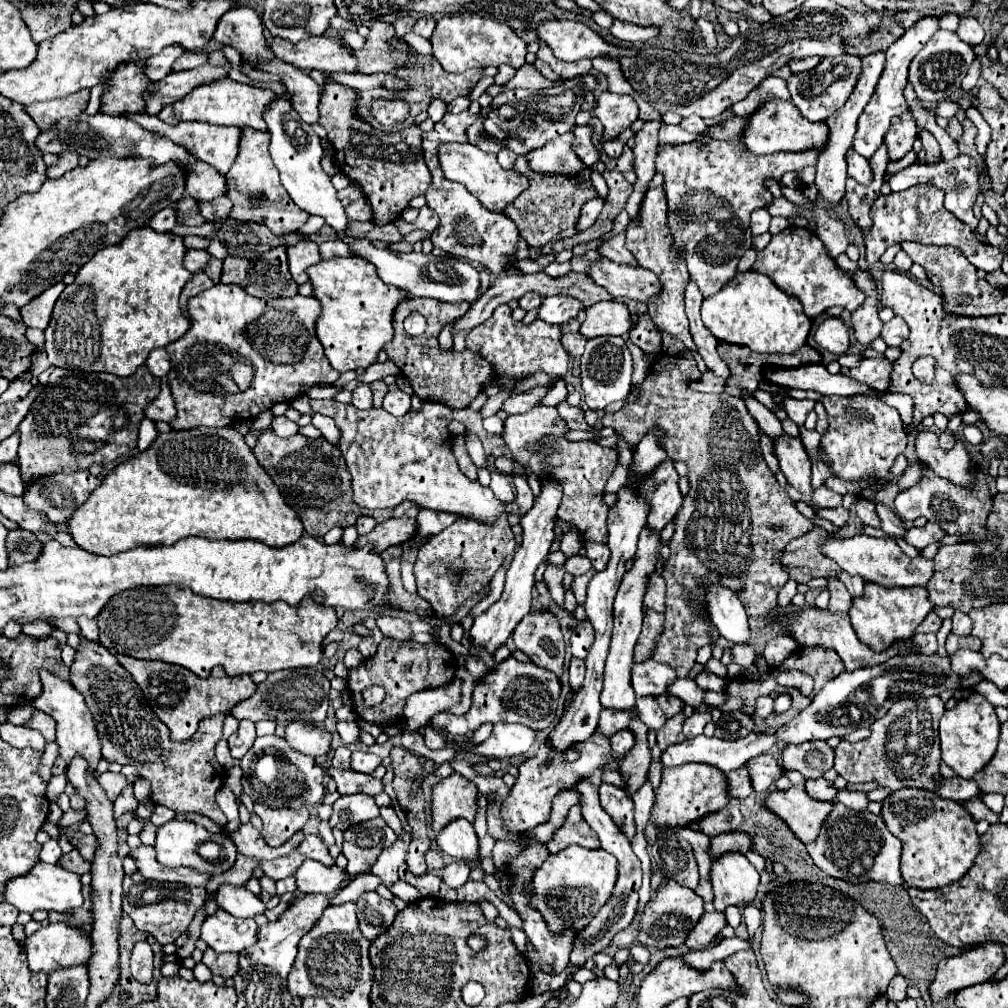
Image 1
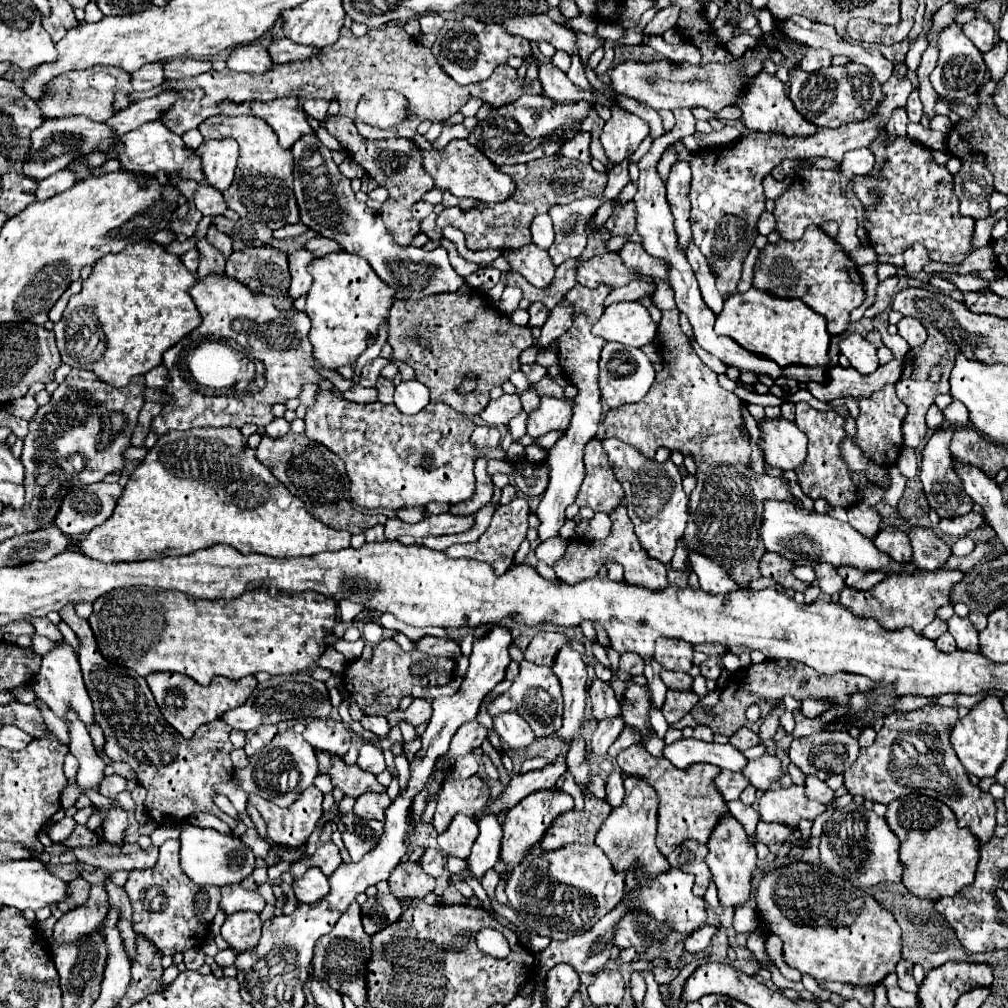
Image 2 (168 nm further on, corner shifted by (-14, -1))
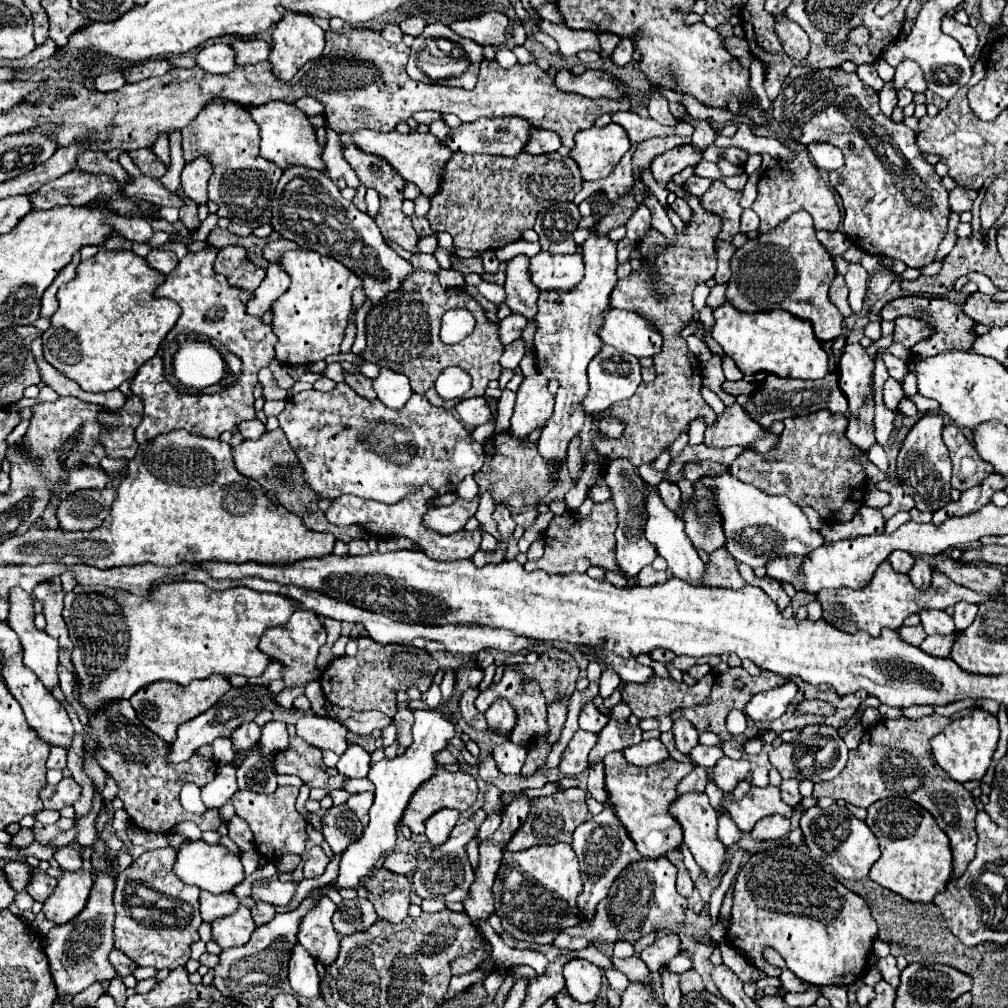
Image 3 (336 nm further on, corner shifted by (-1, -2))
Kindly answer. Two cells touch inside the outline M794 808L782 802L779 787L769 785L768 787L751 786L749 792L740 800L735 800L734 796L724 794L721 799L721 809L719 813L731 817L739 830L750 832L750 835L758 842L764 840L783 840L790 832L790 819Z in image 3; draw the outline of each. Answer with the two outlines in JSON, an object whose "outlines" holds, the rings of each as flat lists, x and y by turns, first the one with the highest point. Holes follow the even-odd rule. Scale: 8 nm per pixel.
{"outlines":[[[769,785,751,786,749,792,740,800,735,800,730,794,724,794,719,813,731,817,740,831,751,832,755,824,763,818,776,814,789,818,793,810,793,807,782,802,779,787]],[[776,814,758,821,750,835,758,842,771,839,783,840,790,830,790,819]]]}

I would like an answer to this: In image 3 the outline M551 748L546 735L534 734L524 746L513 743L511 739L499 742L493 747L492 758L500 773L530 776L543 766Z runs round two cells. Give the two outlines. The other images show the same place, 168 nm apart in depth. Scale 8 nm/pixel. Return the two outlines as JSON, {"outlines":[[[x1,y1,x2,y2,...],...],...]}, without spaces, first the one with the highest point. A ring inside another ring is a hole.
{"outlines":[[[534,734,529,740,527,747,528,756,526,756,525,764,520,769,520,774,525,776,534,775,535,771,543,766,547,756,551,752,552,744,549,743,546,735]],[[503,740,493,747,492,758,497,770,503,774,518,775,528,756,527,747,519,746,512,740]]]}

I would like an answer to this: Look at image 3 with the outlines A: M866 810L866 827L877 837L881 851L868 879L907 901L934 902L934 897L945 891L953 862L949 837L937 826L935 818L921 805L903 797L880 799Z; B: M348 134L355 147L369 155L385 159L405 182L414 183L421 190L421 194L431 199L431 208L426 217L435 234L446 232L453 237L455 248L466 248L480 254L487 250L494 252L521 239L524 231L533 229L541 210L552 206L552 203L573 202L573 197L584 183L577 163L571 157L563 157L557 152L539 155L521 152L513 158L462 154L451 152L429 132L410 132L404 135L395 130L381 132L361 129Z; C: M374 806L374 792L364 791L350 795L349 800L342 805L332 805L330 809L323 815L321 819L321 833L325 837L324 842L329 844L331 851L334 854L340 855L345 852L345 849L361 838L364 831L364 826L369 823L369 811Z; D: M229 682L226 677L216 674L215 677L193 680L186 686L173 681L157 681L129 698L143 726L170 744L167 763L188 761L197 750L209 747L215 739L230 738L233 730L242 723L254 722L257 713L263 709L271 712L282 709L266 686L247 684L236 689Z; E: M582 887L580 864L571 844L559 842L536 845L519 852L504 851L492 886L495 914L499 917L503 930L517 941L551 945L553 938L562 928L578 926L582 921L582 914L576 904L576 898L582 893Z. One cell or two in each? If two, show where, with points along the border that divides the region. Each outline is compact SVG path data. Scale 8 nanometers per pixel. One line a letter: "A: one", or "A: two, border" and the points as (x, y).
A: one
B: two, border (454, 153), (440, 173), (439, 186), (435, 193), (429, 197)
C: two, border (346, 801), (346, 805), (363, 826)
D: two, border (231, 688), (209, 708), (183, 722), (176, 729), (175, 737), (171, 744)
E: one

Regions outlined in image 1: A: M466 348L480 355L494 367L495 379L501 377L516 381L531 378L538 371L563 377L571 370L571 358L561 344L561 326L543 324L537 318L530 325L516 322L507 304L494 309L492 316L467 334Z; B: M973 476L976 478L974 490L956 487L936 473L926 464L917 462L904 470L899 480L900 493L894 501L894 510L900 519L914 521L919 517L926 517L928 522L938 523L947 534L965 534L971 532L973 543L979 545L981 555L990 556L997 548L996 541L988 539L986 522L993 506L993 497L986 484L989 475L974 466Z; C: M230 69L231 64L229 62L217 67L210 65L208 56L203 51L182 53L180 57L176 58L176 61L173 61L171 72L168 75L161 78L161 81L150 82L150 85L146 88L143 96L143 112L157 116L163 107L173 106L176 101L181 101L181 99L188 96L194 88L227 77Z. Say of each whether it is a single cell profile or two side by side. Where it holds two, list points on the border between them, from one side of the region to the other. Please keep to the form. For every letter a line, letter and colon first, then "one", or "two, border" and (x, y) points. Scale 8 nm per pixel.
A: one
B: two, border (921, 464), (919, 479), (911, 486), (900, 490)
C: two, border (207, 62), (195, 68), (171, 72)

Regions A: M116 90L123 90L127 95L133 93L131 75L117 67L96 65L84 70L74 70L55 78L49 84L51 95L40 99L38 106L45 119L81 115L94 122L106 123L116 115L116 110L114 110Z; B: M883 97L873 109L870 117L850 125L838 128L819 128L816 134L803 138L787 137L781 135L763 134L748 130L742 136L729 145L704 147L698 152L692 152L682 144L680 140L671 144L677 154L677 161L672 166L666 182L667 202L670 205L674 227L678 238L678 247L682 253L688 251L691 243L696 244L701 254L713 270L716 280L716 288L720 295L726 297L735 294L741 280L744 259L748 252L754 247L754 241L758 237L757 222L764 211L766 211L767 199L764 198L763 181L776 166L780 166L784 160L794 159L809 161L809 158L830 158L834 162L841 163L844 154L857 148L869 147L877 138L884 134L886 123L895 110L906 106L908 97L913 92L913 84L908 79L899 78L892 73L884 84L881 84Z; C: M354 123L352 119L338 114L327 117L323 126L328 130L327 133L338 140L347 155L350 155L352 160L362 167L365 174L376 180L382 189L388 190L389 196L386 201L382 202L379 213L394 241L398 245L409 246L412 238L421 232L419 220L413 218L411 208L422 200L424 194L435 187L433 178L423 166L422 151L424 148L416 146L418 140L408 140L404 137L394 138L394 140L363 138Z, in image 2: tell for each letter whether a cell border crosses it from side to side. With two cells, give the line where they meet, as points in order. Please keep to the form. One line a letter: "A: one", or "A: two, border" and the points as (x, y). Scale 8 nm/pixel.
A: one
B: two, border (677, 161), (685, 160), (690, 168), (688, 198), (690, 202), (689, 217), (693, 242)
C: one

